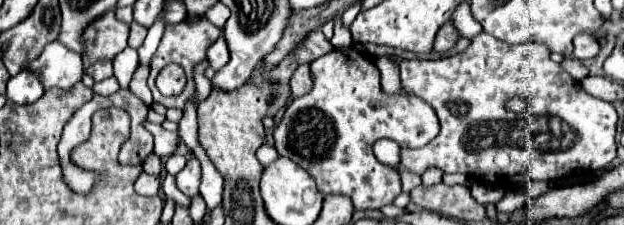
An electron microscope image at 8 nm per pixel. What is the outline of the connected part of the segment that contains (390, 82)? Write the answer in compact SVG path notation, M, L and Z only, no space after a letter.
M382 56L376 60L376 68L382 78L384 94L402 94L402 82L400 82L400 70L398 64L390 62L390 56Z

